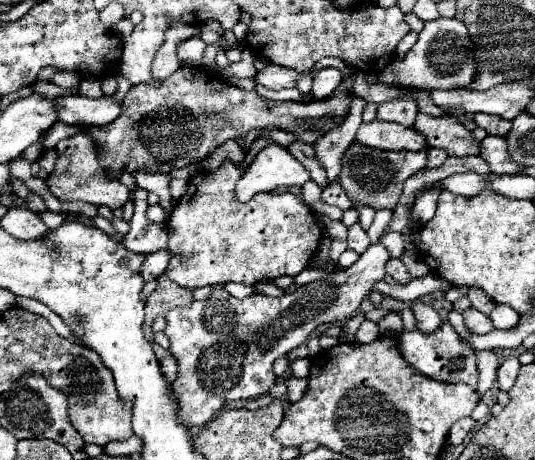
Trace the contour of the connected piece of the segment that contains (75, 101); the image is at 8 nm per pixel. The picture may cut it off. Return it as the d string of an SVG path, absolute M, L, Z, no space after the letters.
M79 94L57 96L53 104L57 104L57 120L65 124L101 126L113 122L121 114L121 106L111 96L103 96L99 100L91 100Z

